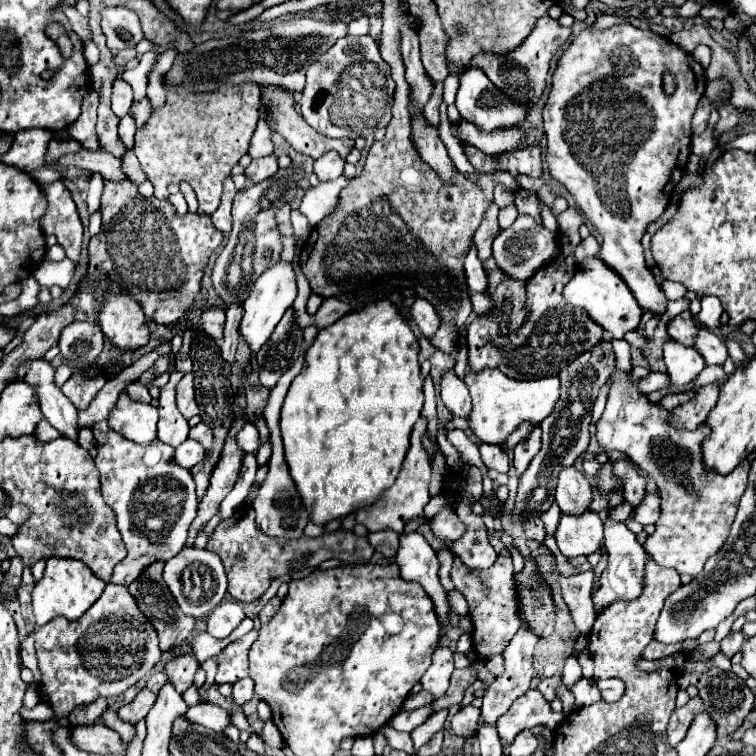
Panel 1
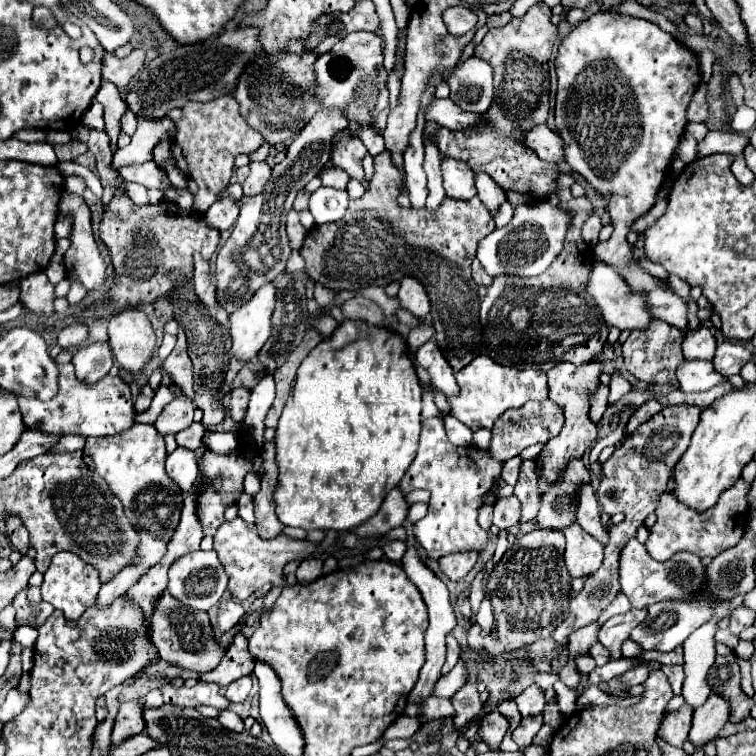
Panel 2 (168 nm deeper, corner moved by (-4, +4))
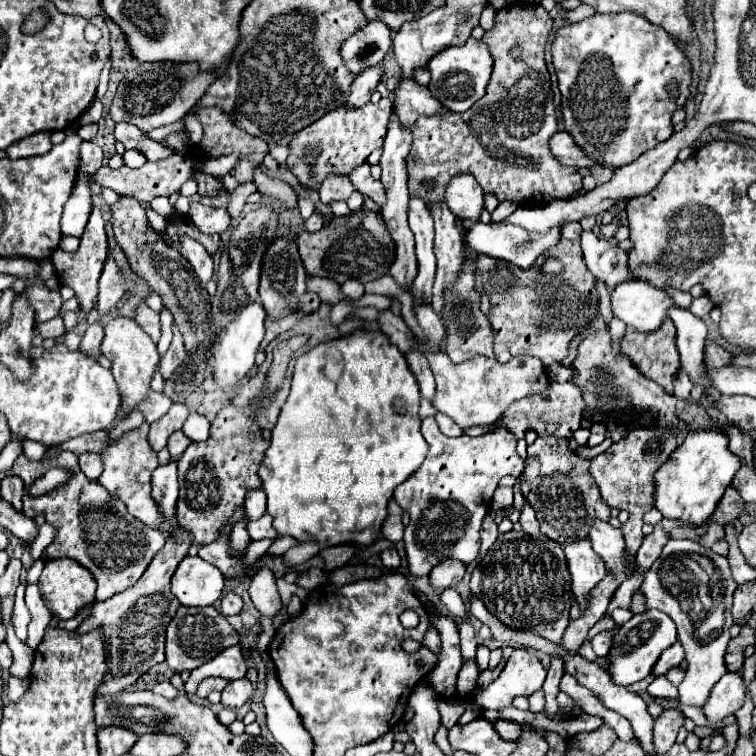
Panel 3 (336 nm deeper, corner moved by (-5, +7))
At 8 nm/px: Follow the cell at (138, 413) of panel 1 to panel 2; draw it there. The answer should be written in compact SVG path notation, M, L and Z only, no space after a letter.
M58 365L60 377L58 377L58 393L50 401L38 401L38 399L26 399L20 397L20 411L24 417L26 427L40 429L48 433L78 433L84 437L106 437L116 435L132 425L136 425L136 407L134 397L130 391L130 385L124 383L120 377L106 375L96 385L86 385L76 379L74 365Z

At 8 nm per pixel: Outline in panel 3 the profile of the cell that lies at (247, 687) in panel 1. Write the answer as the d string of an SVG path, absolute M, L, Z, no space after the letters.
M247 678L241 680L233 680L229 682L229 686L221 692L221 704L225 708L239 708L243 704L247 704L247 700L253 694L253 686Z

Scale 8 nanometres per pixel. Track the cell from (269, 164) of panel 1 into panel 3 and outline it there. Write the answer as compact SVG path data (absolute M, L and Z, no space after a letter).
M247 182L247 184L239 184L231 194L229 194L229 206L227 206L227 212L231 216L231 220L237 220L243 212L243 206L247 202L247 198L257 192L255 184L253 182Z

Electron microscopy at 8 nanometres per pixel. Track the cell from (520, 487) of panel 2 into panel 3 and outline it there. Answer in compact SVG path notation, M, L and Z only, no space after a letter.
M525 502L525 506L523 506L519 524L521 524L523 532L527 532L527 534L539 534L539 522L537 522L537 518L535 518L533 508L531 508L527 502Z

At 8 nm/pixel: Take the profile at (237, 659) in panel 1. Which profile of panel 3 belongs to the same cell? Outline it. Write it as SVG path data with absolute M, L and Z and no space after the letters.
M231 646L227 650L223 650L217 658L213 658L211 662L201 664L199 668L191 670L189 680L185 682L185 692L187 694L195 694L197 686L201 684L201 680L209 678L209 676L223 676L223 674L231 674L231 676L223 676L227 680L237 680L243 678L247 672L247 664L241 652L241 646Z

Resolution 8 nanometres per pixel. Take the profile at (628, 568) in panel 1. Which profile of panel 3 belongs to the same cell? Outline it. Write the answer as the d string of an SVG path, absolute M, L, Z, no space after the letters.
M673 540L673 548L657 558L645 574L641 592L645 594L647 608L661 610L673 618L679 642L685 648L689 668L685 680L679 684L679 702L689 706L705 706L711 688L727 672L723 656L729 642L729 628L735 622L731 616L733 592L737 584L731 576L727 556L715 554L691 540Z

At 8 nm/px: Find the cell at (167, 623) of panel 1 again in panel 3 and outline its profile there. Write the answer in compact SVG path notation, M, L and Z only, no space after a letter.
M179 606L175 618L171 620L167 628L167 642L165 642L165 654L167 654L167 664L171 670L181 672L181 670L193 670L209 660L213 660L219 652L225 648L239 644L239 636L233 630L233 626L213 608L187 608Z

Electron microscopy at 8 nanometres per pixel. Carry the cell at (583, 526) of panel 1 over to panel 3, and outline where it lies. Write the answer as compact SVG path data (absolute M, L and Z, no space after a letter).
M579 540L563 548L567 556L567 568L571 574L571 594L579 602L581 612L589 606L591 590L605 578L605 564L593 552L589 540Z

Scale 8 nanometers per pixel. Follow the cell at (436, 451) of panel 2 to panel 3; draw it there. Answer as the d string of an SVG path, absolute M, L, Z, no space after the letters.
M425 418L421 434L429 444L427 458L419 470L395 488L397 504L411 516L403 536L411 576L427 576L445 558L455 558L469 566L479 554L481 522L489 512L499 480L523 472L523 460L515 450L517 438L505 426L489 430L485 438L465 434L449 438L441 434L435 418Z

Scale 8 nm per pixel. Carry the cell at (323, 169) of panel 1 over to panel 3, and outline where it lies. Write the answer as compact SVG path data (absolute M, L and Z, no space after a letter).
M331 174L329 178L323 180L323 184L319 188L319 198L323 204L331 204L331 202L347 200L353 192L355 190L353 190L353 184L349 182L349 176Z

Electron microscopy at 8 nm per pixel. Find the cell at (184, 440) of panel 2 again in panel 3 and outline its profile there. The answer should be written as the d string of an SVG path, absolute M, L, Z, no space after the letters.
M177 430L177 432L173 432L173 434L169 436L169 440L167 440L167 450L169 450L171 458L177 460L177 458L181 458L181 454L187 450L189 444L191 444L191 440L189 440L181 430Z

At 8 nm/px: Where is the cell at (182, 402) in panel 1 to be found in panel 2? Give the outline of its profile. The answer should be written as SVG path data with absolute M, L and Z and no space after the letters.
M180 391L178 395L174 395L174 399L164 407L164 411L160 413L160 417L156 419L154 427L158 429L160 435L168 435L168 433L178 433L182 429L186 429L192 423L194 417L194 403L192 399Z

